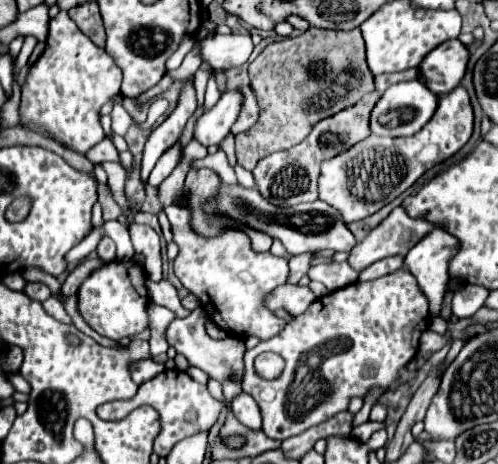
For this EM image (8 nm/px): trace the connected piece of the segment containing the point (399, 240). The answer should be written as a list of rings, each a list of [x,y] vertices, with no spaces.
[[[395,208],[377,228],[369,232],[369,236],[359,242],[351,250],[349,264],[353,270],[361,272],[365,266],[371,266],[373,262],[401,254],[405,256],[425,232],[439,230],[441,224],[429,224],[429,220],[423,218],[411,218],[405,208]]]

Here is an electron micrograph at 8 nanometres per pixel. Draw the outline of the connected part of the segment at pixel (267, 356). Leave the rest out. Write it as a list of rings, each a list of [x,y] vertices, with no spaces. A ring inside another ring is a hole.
[[[271,352],[260,354],[254,362],[255,370],[257,370],[263,378],[267,378],[267,380],[277,378],[277,374],[282,372],[284,365],[285,361],[283,358]]]

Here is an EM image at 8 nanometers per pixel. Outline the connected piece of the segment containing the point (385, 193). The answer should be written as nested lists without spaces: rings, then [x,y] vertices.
[[[459,86],[457,90],[445,94],[439,98],[439,108],[425,124],[423,130],[419,130],[415,136],[409,138],[381,138],[381,136],[369,136],[365,142],[353,146],[349,152],[335,156],[333,160],[325,160],[321,164],[321,176],[319,176],[319,200],[325,200],[333,208],[337,208],[343,214],[345,222],[357,222],[363,220],[377,210],[381,210],[385,204],[395,200],[399,194],[403,194],[407,188],[411,188],[429,168],[435,164],[441,164],[443,160],[451,158],[455,152],[459,152],[473,134],[473,106],[467,90]]]

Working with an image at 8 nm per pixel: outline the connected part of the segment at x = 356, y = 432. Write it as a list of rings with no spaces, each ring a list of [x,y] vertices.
[[[365,422],[365,424],[357,426],[357,428],[353,428],[351,436],[357,438],[359,442],[365,442],[365,438],[369,438],[369,436],[371,436],[375,430],[379,430],[379,428],[383,428],[383,422]]]

